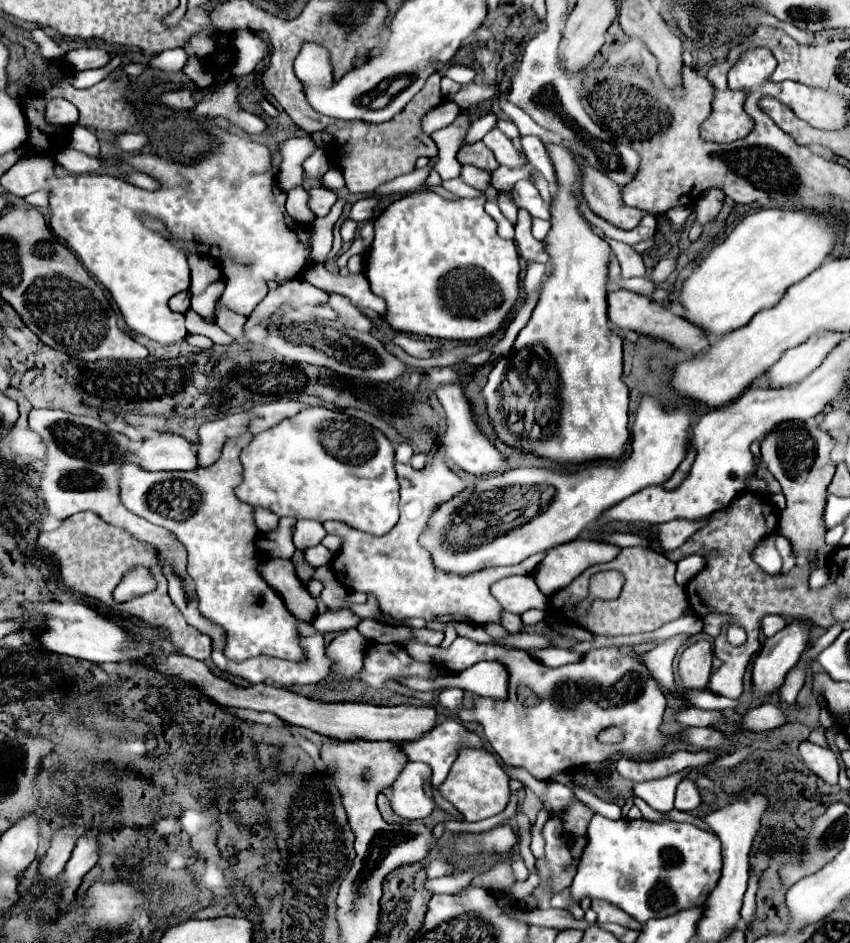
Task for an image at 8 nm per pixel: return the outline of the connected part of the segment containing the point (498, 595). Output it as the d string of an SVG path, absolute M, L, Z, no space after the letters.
M508 576L492 584L490 592L512 614L522 615L530 608L546 610L548 604L548 598L540 592L532 576Z

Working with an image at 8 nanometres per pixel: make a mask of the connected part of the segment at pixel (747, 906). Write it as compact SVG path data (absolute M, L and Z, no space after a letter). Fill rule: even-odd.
M750 872L750 880L748 880L748 890L746 890L746 896L744 896L744 904L742 904L742 910L740 910L740 916L742 916L742 926L750 924L754 920L754 912L756 912L756 890L758 890L758 882L756 882L756 874Z

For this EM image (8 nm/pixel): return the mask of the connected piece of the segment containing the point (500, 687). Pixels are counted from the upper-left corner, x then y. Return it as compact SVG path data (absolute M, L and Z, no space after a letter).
M486 660L478 662L460 674L446 674L438 676L434 680L426 680L411 677L401 680L405 686L414 691L431 691L442 688L462 688L470 690L478 696L492 698L492 700L506 700L508 698L508 670L498 660Z

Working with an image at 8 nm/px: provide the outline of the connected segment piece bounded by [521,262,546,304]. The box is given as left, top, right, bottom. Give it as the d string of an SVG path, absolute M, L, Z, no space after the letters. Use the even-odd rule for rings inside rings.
M530 262L530 264L528 264L526 278L524 278L522 304L525 303L527 296L538 288L538 284L540 284L542 278L544 278L544 274L546 274L546 266L544 266L544 264L536 264L536 262Z

